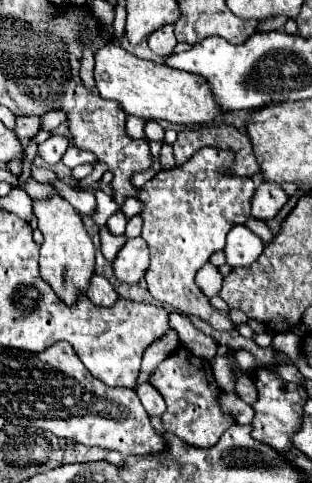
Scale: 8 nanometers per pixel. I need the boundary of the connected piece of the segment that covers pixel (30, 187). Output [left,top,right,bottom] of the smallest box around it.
[22,177,59,200]

